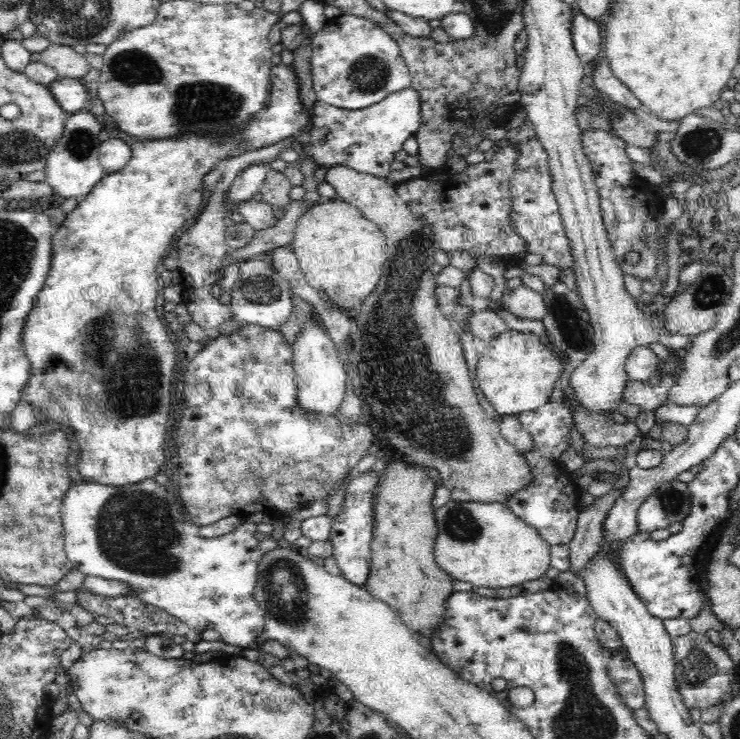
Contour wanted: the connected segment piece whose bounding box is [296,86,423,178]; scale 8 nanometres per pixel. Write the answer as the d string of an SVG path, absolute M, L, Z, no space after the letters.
M414 87L388 94L384 100L360 110L337 109L325 102L314 103L314 128L296 138L296 147L311 156L319 166L348 165L357 173L385 178L394 162L394 154L404 148L404 142L415 137L422 122L419 91Z

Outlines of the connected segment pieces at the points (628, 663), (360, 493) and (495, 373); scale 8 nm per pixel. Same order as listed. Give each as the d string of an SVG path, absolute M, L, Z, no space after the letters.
M624 649L615 651L615 655L609 659L606 674L628 708L633 711L644 708L645 692L640 672L637 672L634 661L630 660Z
M362 472L350 480L341 504L340 513L333 520L330 542L333 557L341 570L341 575L356 586L363 587L368 580L371 560L372 538L374 536L375 506L377 495L383 484L381 472Z
M508 329L487 343L475 371L478 386L496 412L517 415L534 410L550 400L554 384L564 372L564 363L544 345L540 337Z

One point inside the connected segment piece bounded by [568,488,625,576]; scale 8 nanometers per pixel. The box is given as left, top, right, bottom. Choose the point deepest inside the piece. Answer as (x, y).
(589, 532)

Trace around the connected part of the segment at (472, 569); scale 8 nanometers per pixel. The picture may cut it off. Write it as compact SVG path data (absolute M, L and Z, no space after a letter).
M451 499L444 506L435 508L434 514L437 523L434 560L455 580L470 582L477 587L510 588L528 580L538 580L550 568L551 545L538 535L535 528L528 526L500 502L461 502Z

